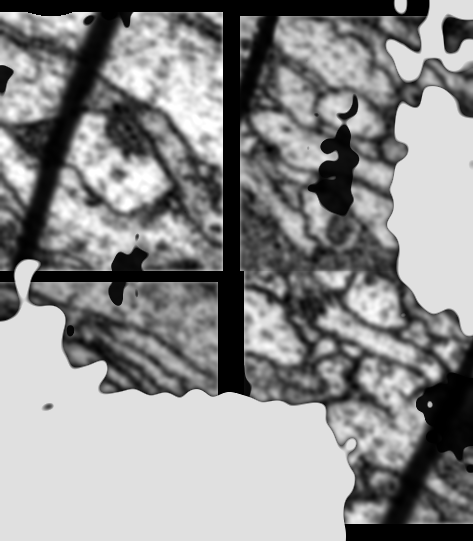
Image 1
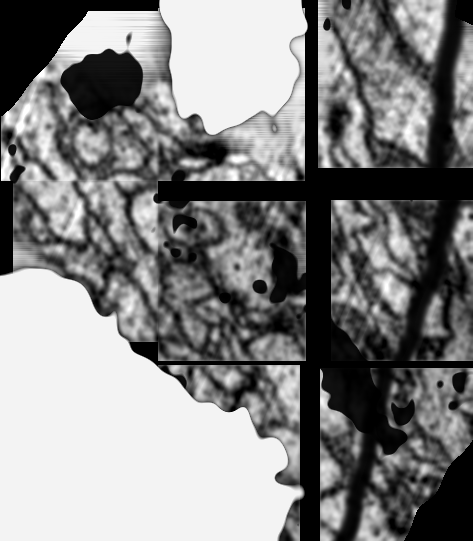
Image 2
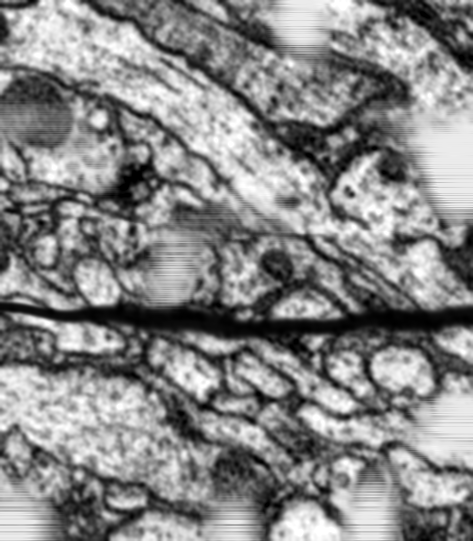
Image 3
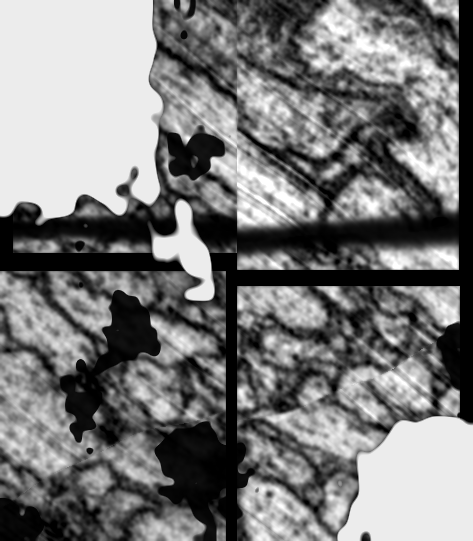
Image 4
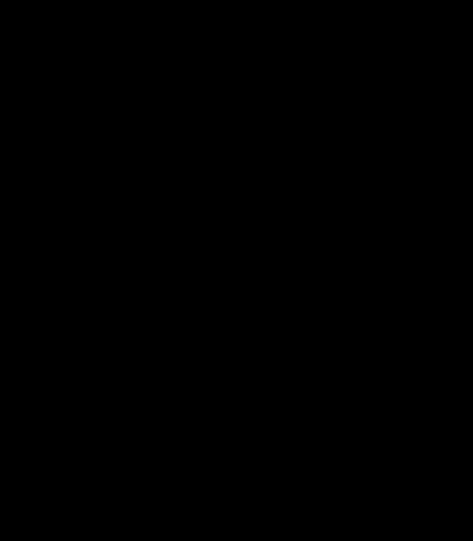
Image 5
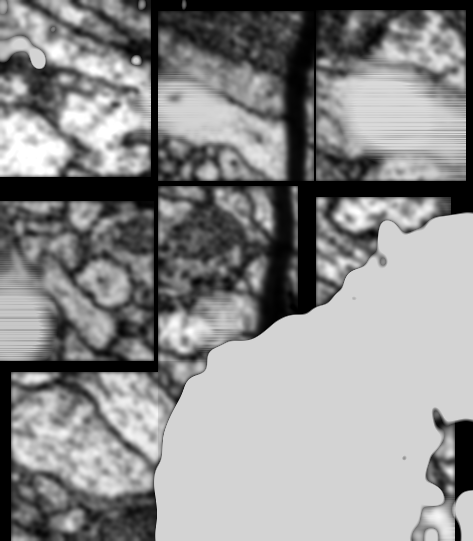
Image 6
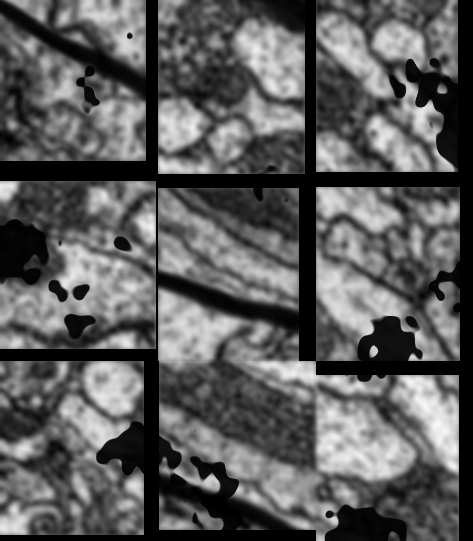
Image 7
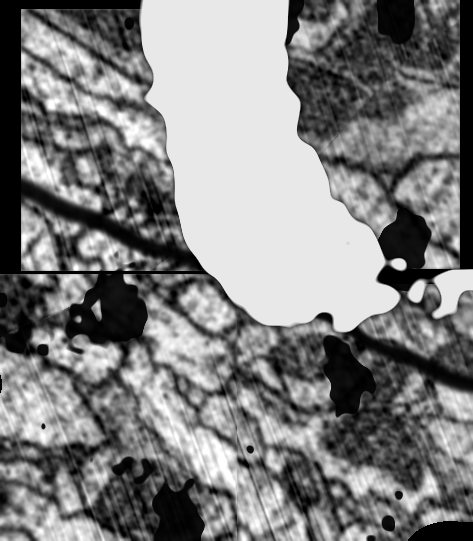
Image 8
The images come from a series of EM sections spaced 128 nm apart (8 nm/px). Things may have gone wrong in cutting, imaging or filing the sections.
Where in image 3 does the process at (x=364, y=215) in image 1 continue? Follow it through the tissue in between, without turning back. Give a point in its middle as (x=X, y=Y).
(x=425, y=489)

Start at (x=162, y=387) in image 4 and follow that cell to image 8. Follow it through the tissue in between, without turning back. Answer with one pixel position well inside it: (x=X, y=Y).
(x=232, y=420)

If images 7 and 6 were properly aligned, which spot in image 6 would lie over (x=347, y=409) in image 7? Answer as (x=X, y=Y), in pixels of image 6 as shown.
(x=63, y=416)

